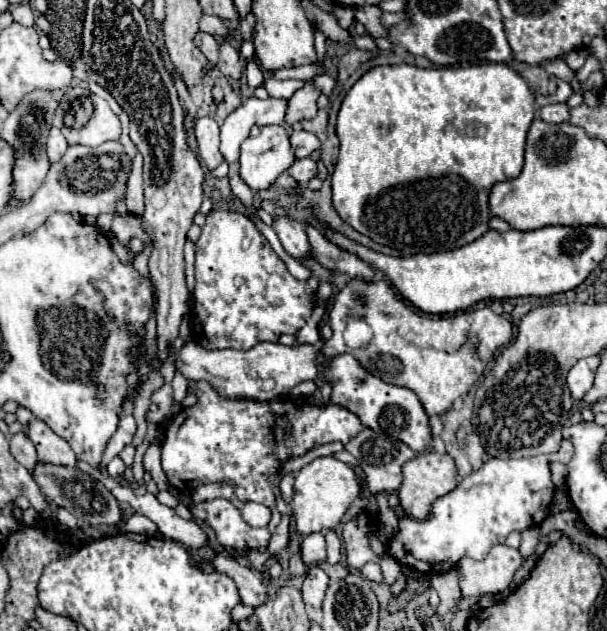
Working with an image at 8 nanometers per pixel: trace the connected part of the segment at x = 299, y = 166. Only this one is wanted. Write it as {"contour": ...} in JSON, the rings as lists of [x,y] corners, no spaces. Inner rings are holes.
{"contour":[[[312,158],[296,160],[296,162],[288,168],[288,174],[290,174],[300,186],[306,186],[308,180],[316,176],[316,162],[314,162]]]}

